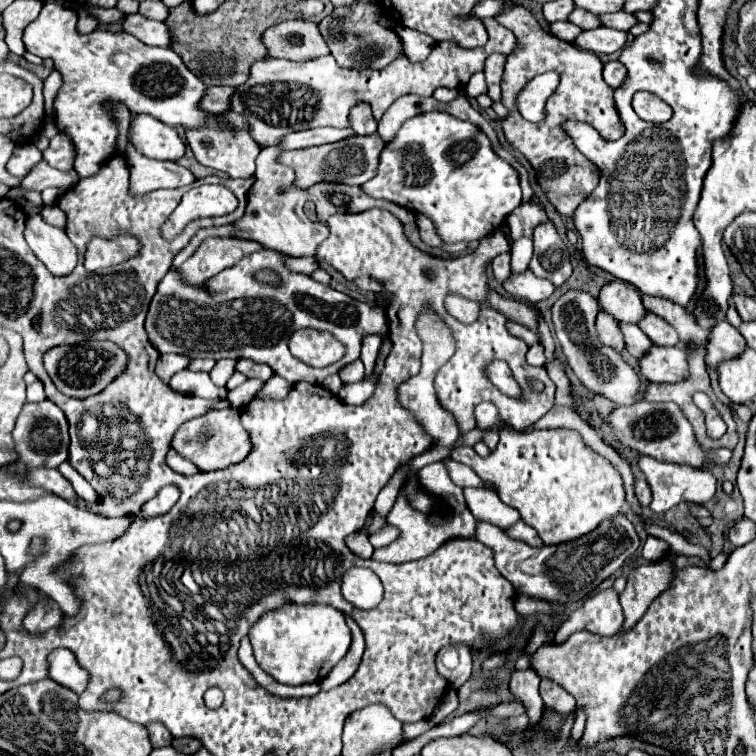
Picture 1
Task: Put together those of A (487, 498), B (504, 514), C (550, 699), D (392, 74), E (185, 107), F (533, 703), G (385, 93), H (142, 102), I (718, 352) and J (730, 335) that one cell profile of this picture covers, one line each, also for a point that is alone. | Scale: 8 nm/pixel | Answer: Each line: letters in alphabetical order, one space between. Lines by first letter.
A B
C
D G
E H
F
I J

